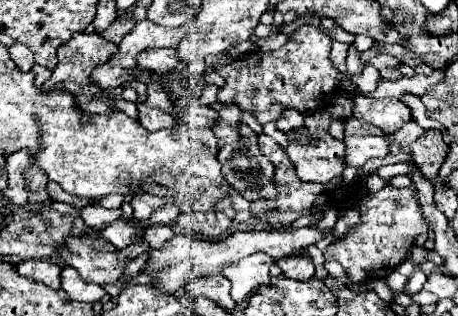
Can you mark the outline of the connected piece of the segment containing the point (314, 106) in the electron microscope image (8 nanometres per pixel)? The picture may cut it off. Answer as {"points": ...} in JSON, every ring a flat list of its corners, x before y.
{"points":[[302,25,296,29,296,33,276,51,268,53,252,53,248,59,236,59,224,67,216,67,216,71,226,79,226,85,218,91,218,101,220,103,236,103,242,111,254,113,254,111,268,111,272,105,282,105,282,107,292,107,298,109,302,115,316,113,328,107,330,99,340,91,340,83,346,81,348,77,340,73,332,61,330,61,330,43,332,39,324,35,318,27,314,25]]}

